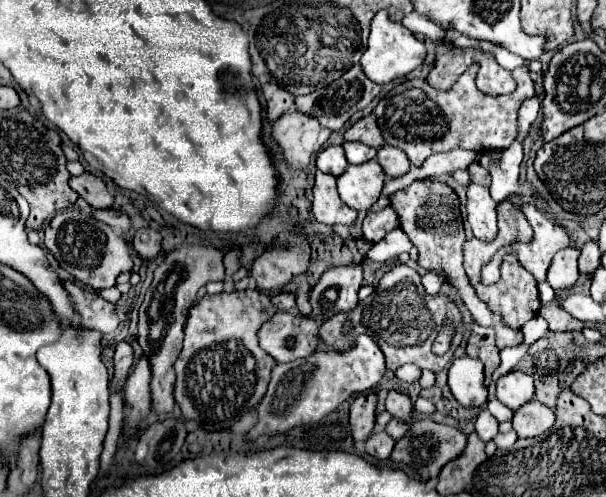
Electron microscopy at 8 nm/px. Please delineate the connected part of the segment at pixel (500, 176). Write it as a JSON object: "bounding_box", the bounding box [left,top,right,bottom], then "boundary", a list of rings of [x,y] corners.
{"bounding_box":[481,142,523,202],"boundary":[[[513,142],[507,150],[501,150],[499,158],[489,160],[487,154],[481,156],[481,164],[487,166],[491,174],[491,198],[495,202],[507,200],[511,194],[519,192],[517,180],[519,180],[519,164],[523,160],[523,146],[519,142]]]}

